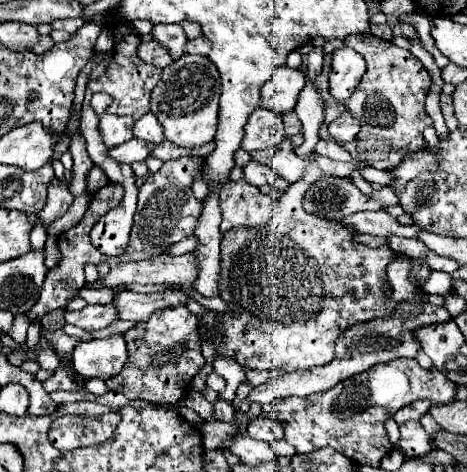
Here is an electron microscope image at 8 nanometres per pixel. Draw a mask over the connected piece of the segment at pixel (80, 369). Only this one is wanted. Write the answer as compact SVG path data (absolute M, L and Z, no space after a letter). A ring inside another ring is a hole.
M120 334L104 338L104 340L88 340L88 342L80 342L72 354L72 364L74 370L82 376L82 378L114 378L116 374L120 374L120 370L126 364L126 344L124 338Z

